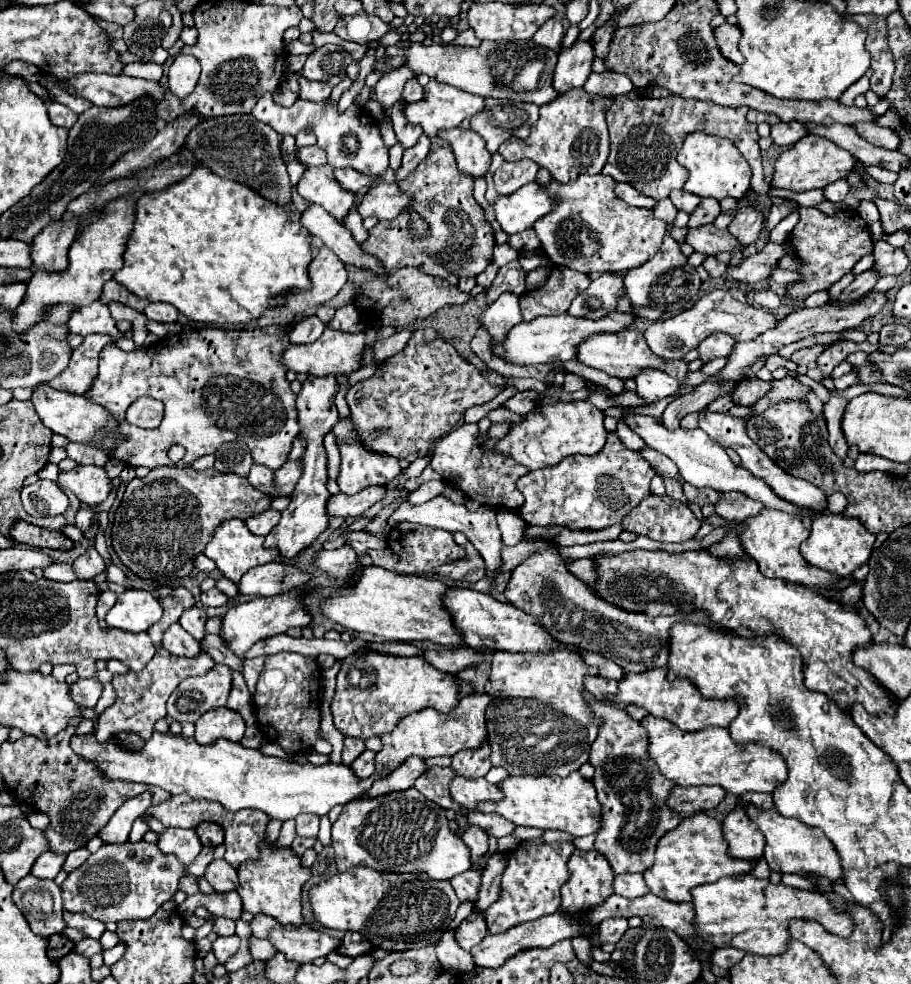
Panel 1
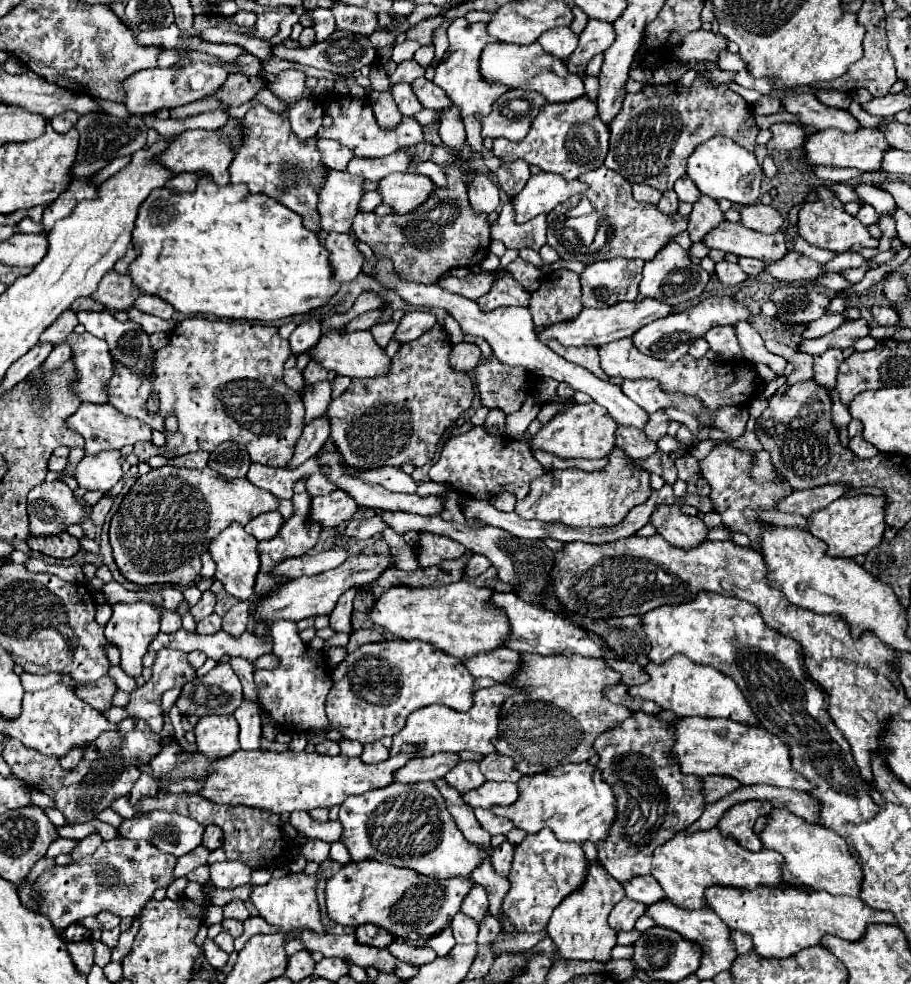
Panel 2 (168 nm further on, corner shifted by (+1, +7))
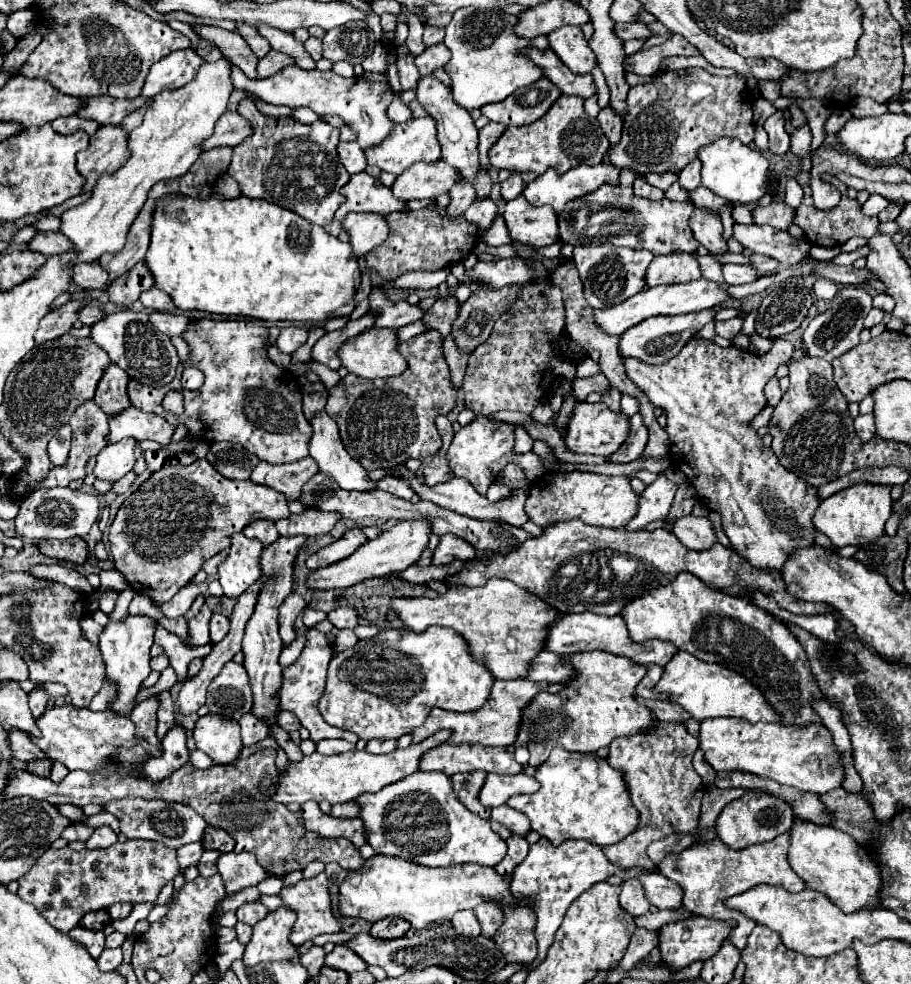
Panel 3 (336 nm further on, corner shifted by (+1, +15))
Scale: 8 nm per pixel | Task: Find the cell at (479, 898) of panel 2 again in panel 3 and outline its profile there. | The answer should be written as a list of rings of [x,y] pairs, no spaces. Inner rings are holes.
[[[481,903],[481,905],[477,905],[475,913],[477,913],[477,919],[479,919],[481,929],[483,929],[481,935],[493,939],[493,935],[495,935],[497,929],[501,927],[503,909],[501,909],[499,905],[495,905],[495,903]]]

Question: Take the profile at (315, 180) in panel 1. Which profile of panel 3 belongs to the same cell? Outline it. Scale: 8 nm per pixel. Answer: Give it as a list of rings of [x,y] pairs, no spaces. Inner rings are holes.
[[[363,173],[351,177],[351,181],[341,189],[347,201],[335,213],[337,221],[343,221],[349,211],[371,211],[379,215],[389,215],[395,211],[407,211],[407,201],[393,197],[391,189],[379,179]]]

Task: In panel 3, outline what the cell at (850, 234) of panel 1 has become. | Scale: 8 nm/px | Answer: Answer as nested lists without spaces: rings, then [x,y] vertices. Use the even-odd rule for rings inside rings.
[[[797,173],[795,175],[797,183],[801,185],[803,189],[803,201],[801,205],[797,207],[797,217],[795,217],[795,223],[803,229],[807,241],[811,241],[813,245],[821,245],[821,247],[839,247],[843,245],[847,239],[859,235],[859,237],[873,237],[877,233],[877,227],[879,227],[879,219],[877,217],[867,217],[861,213],[861,205],[857,203],[857,199],[849,199],[847,197],[847,187],[841,185],[837,179],[831,179],[833,185],[841,191],[841,201],[837,207],[829,209],[829,211],[819,211],[815,209],[813,205],[813,199],[811,199],[811,189],[809,189],[809,173]]]

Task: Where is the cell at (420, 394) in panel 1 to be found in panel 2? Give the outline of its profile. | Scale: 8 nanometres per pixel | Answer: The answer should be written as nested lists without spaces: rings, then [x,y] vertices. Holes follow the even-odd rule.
[[[437,323],[417,341],[399,347],[385,377],[353,379],[351,387],[329,403],[331,435],[347,465],[371,469],[381,465],[399,467],[403,463],[423,467],[431,463],[439,439],[471,407],[475,397],[469,373],[455,371],[449,365],[449,355],[449,335]]]

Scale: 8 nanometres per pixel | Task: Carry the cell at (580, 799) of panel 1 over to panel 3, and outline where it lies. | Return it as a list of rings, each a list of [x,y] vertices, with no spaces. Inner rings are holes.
[[[555,747],[548,760],[537,768],[535,779],[539,781],[540,789],[531,795],[513,795],[507,805],[525,813],[531,819],[533,831],[537,831],[541,837],[549,839],[553,845],[561,845],[567,839],[583,839],[593,845],[605,847],[615,845],[633,829],[639,825],[639,813],[631,803],[623,773],[613,769],[605,759],[601,759],[601,767],[595,753],[577,753],[564,750],[562,747]]]

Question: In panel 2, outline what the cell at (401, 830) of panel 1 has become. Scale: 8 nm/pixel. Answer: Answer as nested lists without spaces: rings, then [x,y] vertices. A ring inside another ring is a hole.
[[[393,783],[361,797],[347,797],[339,809],[339,823],[343,825],[341,843],[347,847],[351,861],[375,859],[441,879],[469,877],[481,863],[481,851],[457,829],[433,783]]]

